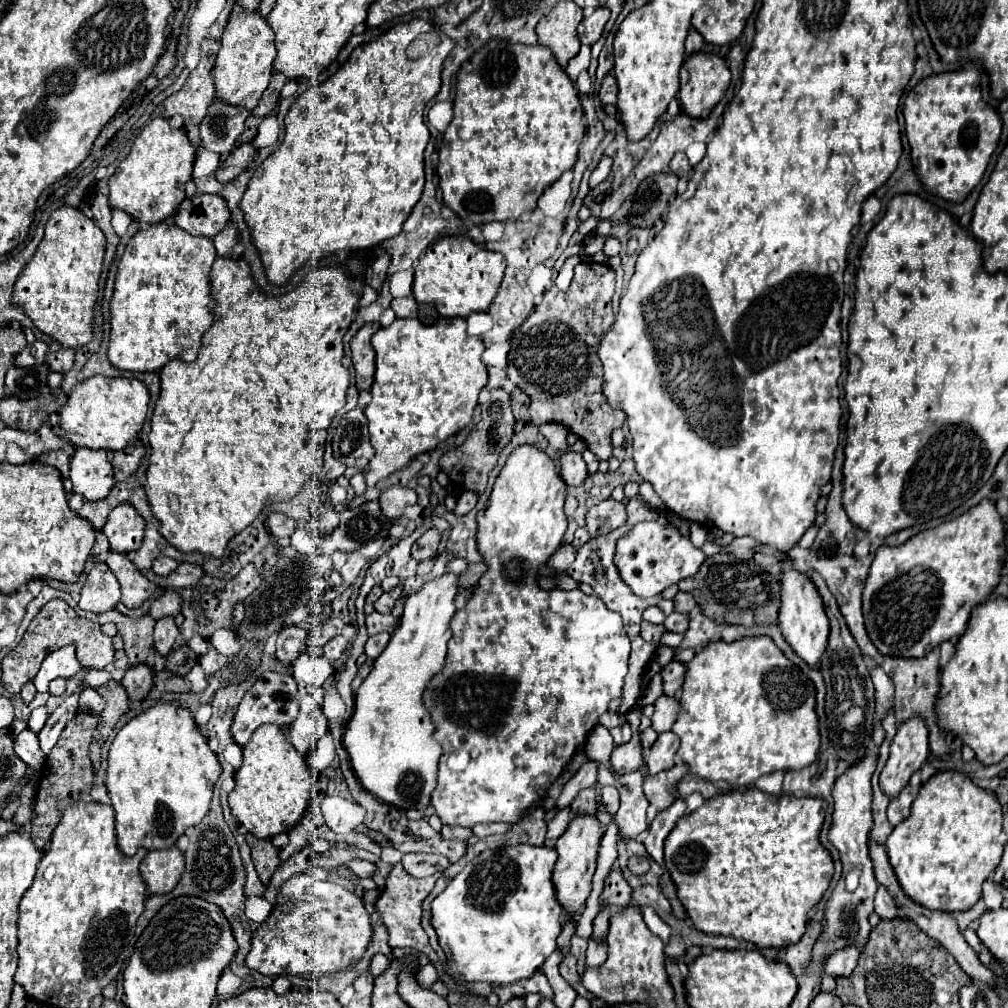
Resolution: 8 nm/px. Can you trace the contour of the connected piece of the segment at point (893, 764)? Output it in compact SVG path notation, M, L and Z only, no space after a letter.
M907 720L907 724L901 724L891 742L889 760L879 776L885 796L891 800L897 798L909 784L909 778L927 762L927 756L929 742L923 720Z

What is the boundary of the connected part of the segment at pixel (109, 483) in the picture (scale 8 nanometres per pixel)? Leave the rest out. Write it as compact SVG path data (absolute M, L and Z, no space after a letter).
M89 448L75 450L71 458L71 482L73 494L81 494L89 502L107 498L115 484L107 452Z

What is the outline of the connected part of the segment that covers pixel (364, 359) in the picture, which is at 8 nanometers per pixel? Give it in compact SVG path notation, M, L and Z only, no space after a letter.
M377 322L365 324L359 328L359 332L351 340L351 360L355 368L355 382L357 390L369 390L373 384L373 374L375 374L375 350L371 346L371 336L375 330L381 326Z

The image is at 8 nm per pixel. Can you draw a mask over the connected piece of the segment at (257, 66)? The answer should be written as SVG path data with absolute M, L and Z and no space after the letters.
M239 12L231 16L225 32L221 36L221 48L217 52L213 80L215 80L215 98L223 100L231 106L241 106L245 110L253 110L259 104L261 94L267 90L271 80L271 64L275 60L275 42L269 24L253 12Z

